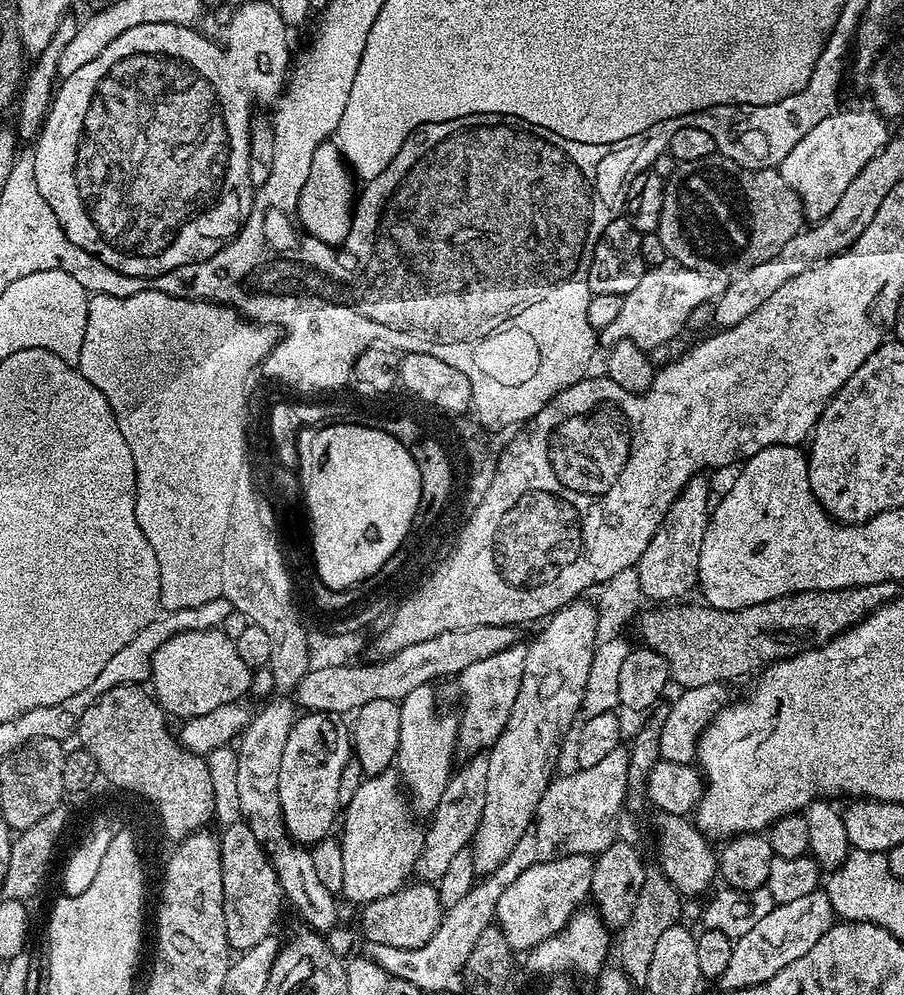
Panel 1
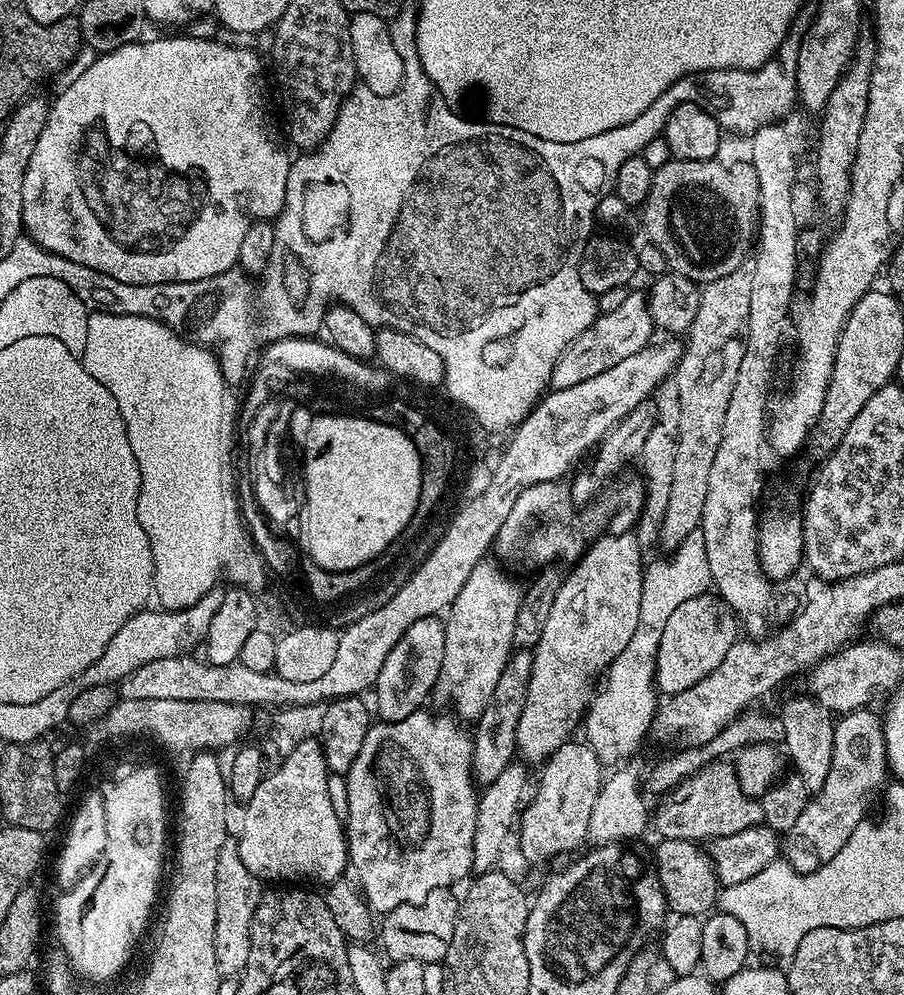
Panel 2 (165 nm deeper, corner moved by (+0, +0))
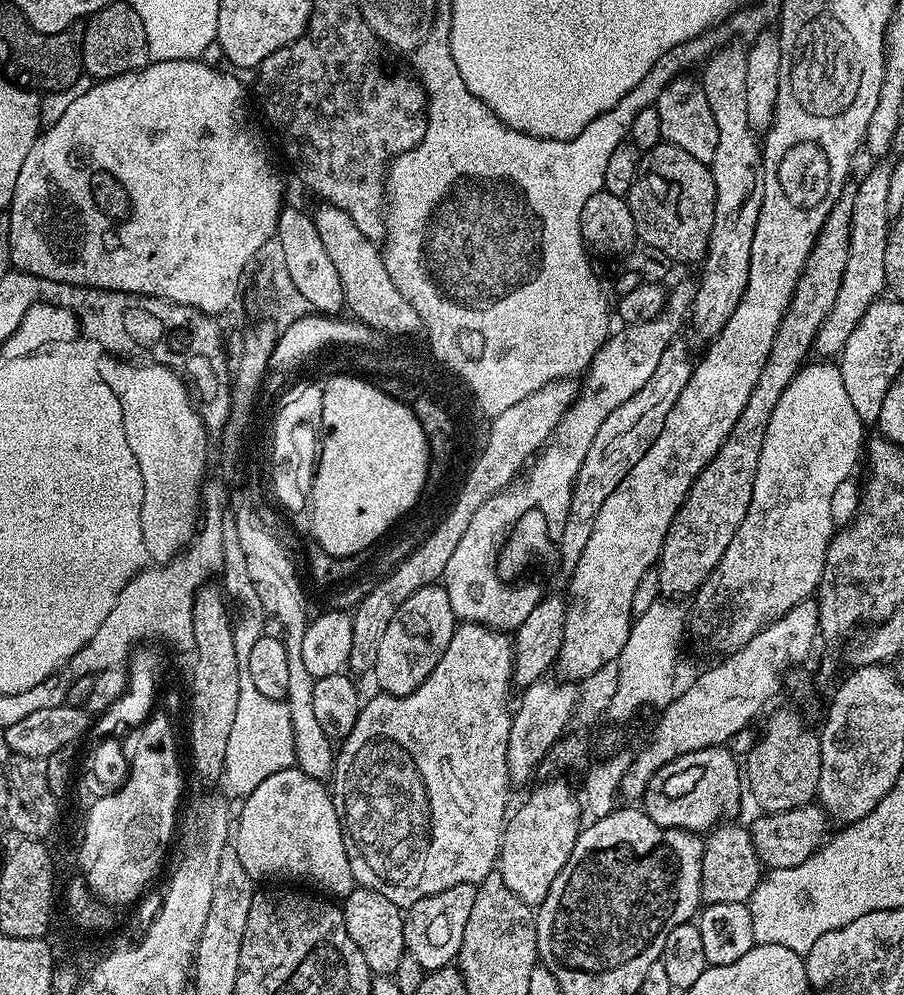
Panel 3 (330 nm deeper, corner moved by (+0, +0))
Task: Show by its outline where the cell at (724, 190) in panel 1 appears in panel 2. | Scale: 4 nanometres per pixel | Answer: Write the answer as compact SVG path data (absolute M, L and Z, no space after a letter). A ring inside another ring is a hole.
M673 158L653 171L643 212L647 239L666 254L669 269L701 285L709 284L741 268L753 251L760 219L758 174L747 159Z

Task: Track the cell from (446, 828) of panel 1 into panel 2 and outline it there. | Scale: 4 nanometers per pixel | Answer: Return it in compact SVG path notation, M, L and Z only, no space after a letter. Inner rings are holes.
M528 650L513 651L512 657L506 662L506 670L502 670L502 678L498 678L498 686L494 686L494 694L490 694L490 702L486 702L486 710L482 710L479 720L475 721L472 737L472 775L475 783L487 786L506 770L506 766L513 763L516 751L516 734L518 732L518 718L522 716L522 706L526 704L526 690L530 682L532 669L532 655Z

